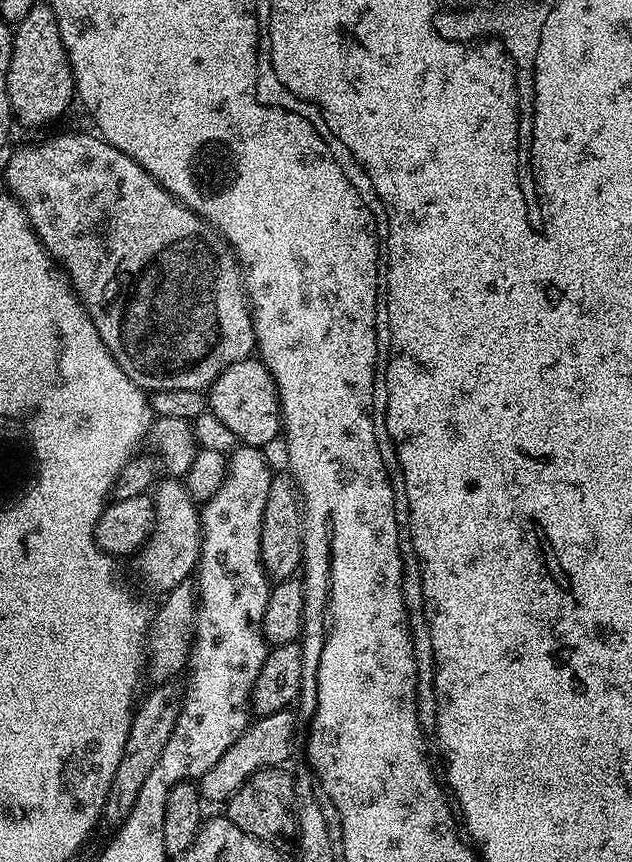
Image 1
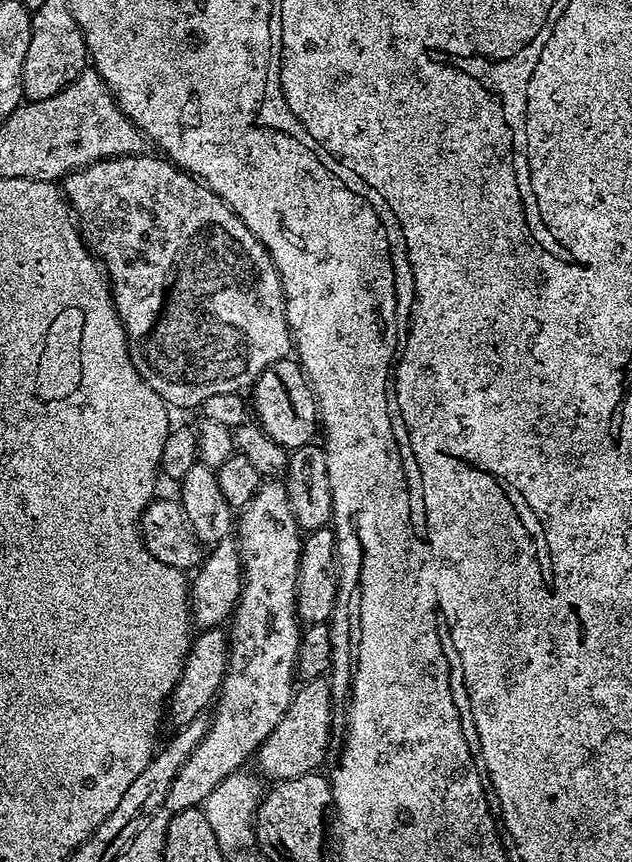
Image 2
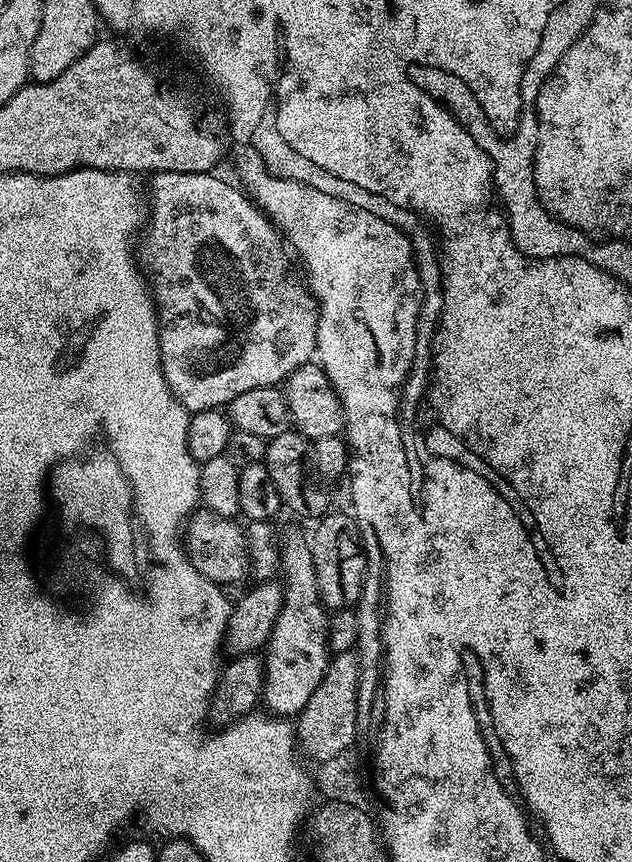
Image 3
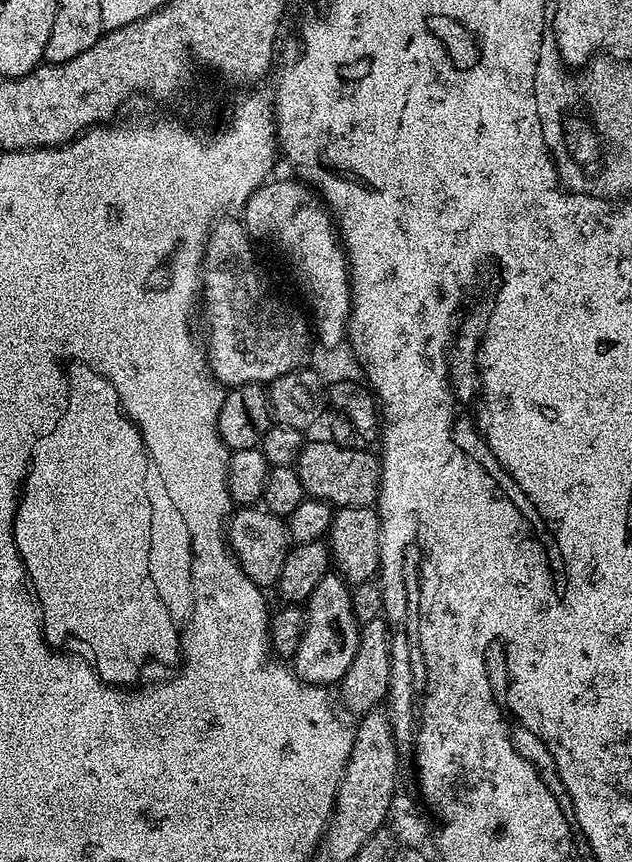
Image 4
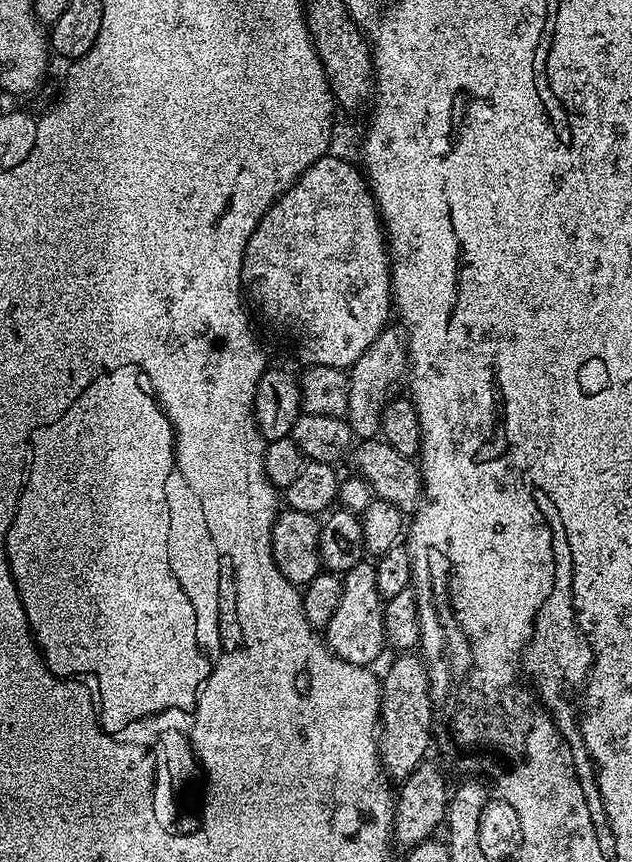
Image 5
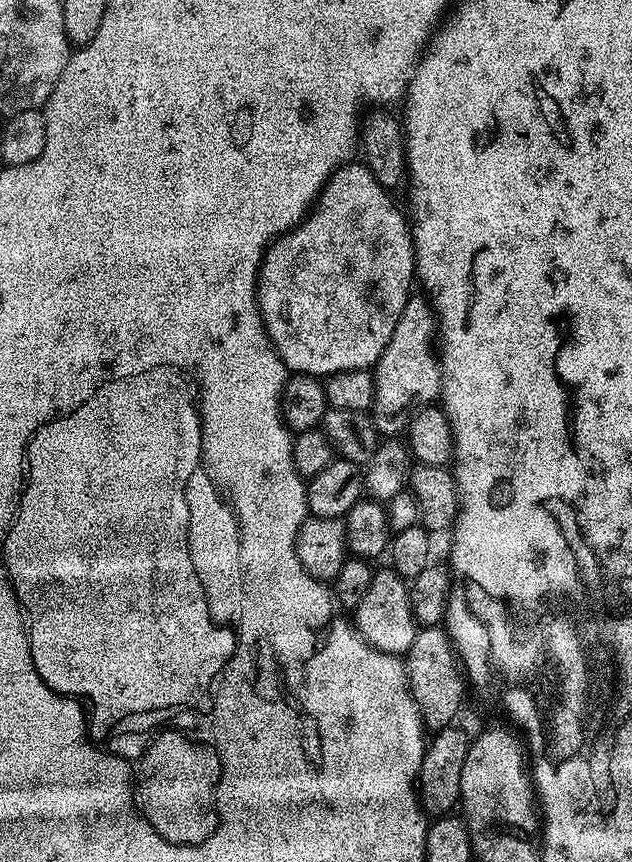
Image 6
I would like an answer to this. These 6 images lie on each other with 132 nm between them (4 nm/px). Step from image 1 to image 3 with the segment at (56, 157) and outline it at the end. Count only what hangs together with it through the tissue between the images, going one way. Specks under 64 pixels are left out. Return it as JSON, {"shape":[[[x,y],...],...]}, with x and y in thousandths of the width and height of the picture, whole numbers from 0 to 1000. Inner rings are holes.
{"shape":[[[335,200],[245,201],[236,208],[241,210],[231,213],[231,270],[234,269],[234,275],[223,283],[220,280],[218,283],[218,306],[237,331],[237,342],[247,360],[247,375],[252,377],[248,390],[256,434],[263,439],[275,462],[282,462],[282,466],[299,480],[334,473],[353,474],[366,469],[370,462],[377,462],[377,457],[389,457],[389,452],[448,447],[460,432],[472,429],[472,425],[489,421],[500,411],[500,384],[503,383],[506,358],[500,356],[500,347],[487,338],[486,328],[472,319],[470,312],[459,300],[459,292],[453,287],[448,273],[437,268],[430,256],[372,212],[369,212],[370,215],[359,213],[351,205],[342,203]]]}

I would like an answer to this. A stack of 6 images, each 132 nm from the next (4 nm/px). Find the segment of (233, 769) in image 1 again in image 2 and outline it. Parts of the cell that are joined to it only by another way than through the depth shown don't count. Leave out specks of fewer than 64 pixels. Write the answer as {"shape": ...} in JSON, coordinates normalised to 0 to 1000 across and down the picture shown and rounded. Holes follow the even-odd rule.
{"shape":[[[517,788],[483,789],[467,799],[459,819],[440,842],[413,861],[402,878],[402,886],[411,890],[413,901],[426,900],[426,906],[457,905],[498,897],[513,882],[513,871],[519,868],[519,843],[525,840],[525,807],[519,804]]]}

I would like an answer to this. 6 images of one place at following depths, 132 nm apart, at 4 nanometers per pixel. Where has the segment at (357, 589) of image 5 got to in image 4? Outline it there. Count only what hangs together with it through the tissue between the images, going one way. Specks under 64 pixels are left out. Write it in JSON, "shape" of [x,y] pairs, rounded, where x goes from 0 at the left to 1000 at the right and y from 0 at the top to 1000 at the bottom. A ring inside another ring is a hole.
{"shape":[[[514,671],[497,680],[484,697],[481,734],[472,745],[465,762],[465,778],[483,794],[508,796],[536,795],[538,788],[554,777],[570,753],[570,730],[557,702],[557,682],[543,672]]]}

